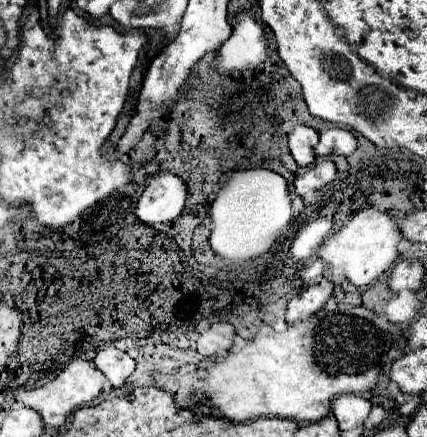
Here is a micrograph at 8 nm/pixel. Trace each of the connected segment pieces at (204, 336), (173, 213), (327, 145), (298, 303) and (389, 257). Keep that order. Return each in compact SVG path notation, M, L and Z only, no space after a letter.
M216 322L206 332L200 334L200 338L198 338L198 352L204 358L222 356L222 354L230 352L230 348L234 346L234 336L236 336L236 330L234 330L232 324Z
M160 174L148 180L138 206L136 218L140 224L154 226L174 220L184 210L186 184L176 174Z
M328 128L320 134L320 142L316 146L318 156L330 154L352 154L356 150L356 136L344 128Z
M320 280L318 284L308 286L304 292L294 296L288 304L288 310L286 310L288 326L292 326L294 322L300 322L300 320L306 320L306 318L314 316L318 310L322 310L326 300L332 294L332 288L334 288L332 282Z
M366 208L354 214L354 218L344 228L334 232L320 246L318 256L330 266L340 268L356 288L366 288L396 264L396 260L400 258L400 250L398 250L400 240L402 240L402 232L398 220L392 214L380 212L376 208Z

